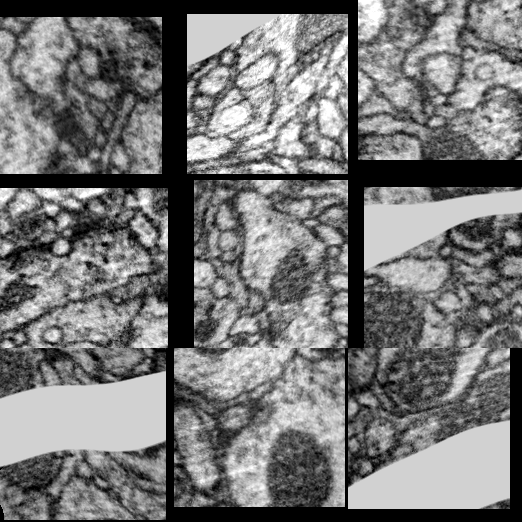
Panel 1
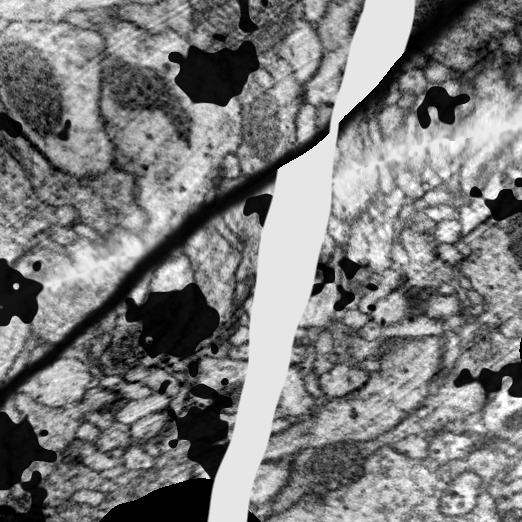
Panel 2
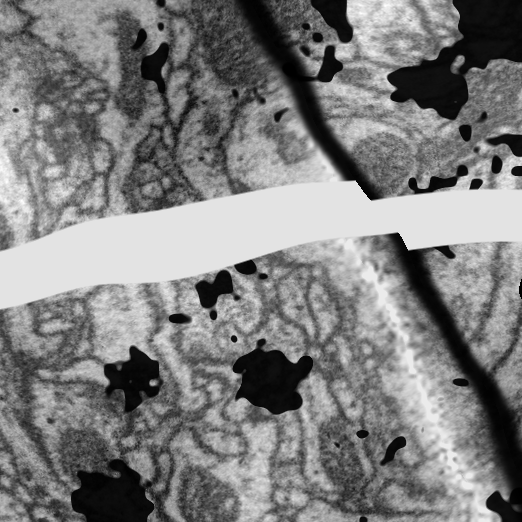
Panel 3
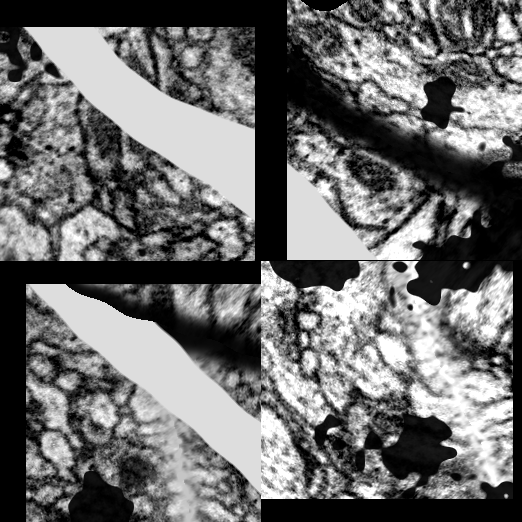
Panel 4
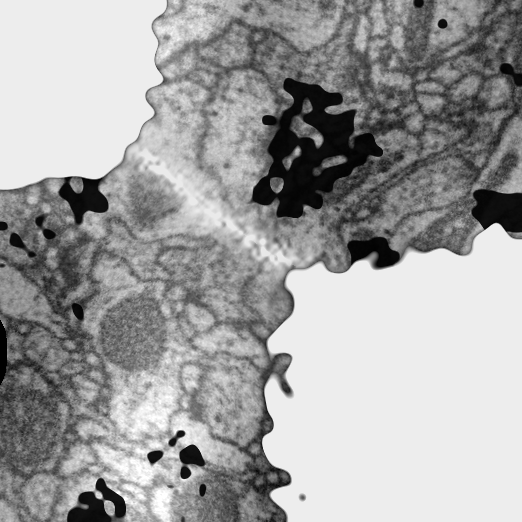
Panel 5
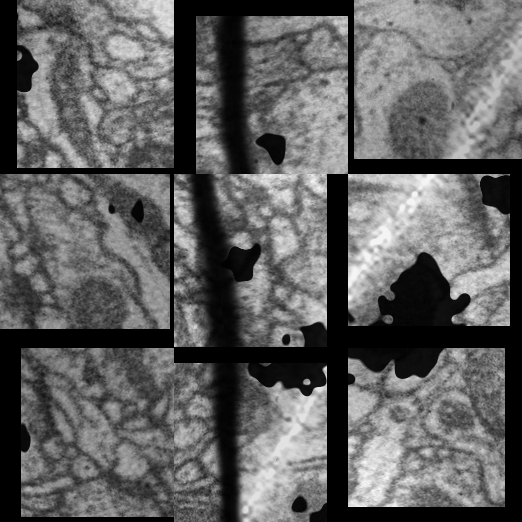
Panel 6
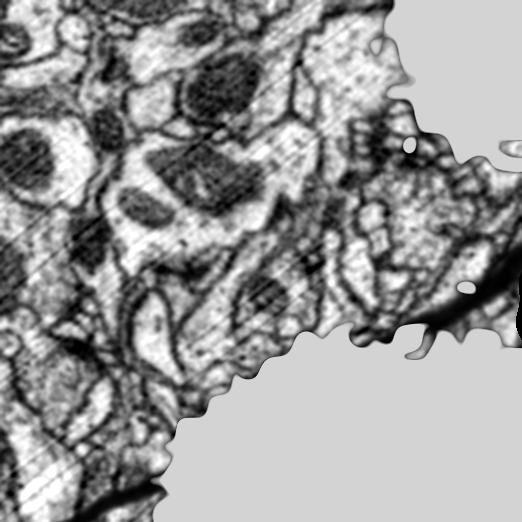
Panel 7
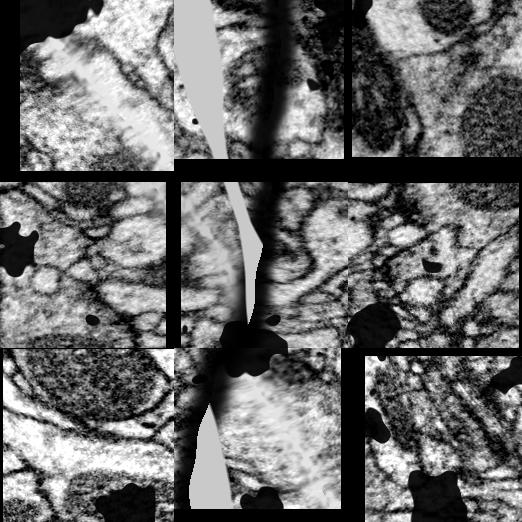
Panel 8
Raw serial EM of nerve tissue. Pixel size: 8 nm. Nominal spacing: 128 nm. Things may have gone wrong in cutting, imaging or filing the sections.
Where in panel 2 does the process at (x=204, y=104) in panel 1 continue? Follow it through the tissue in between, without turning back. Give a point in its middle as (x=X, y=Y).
(x=215, y=270)

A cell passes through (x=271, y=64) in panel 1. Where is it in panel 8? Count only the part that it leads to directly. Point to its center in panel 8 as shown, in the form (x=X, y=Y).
(x=323, y=344)

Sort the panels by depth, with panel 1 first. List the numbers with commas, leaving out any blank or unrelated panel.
1, 5, 6, 4, 2, 3, 7, 8

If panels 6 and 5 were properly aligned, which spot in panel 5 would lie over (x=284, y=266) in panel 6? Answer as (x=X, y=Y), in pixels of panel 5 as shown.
(x=244, y=287)

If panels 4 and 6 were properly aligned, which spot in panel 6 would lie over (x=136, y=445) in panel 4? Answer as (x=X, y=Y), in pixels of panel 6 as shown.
(x=109, y=141)

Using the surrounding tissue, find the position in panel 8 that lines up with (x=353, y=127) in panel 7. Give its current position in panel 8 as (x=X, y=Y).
(x=123, y=71)

